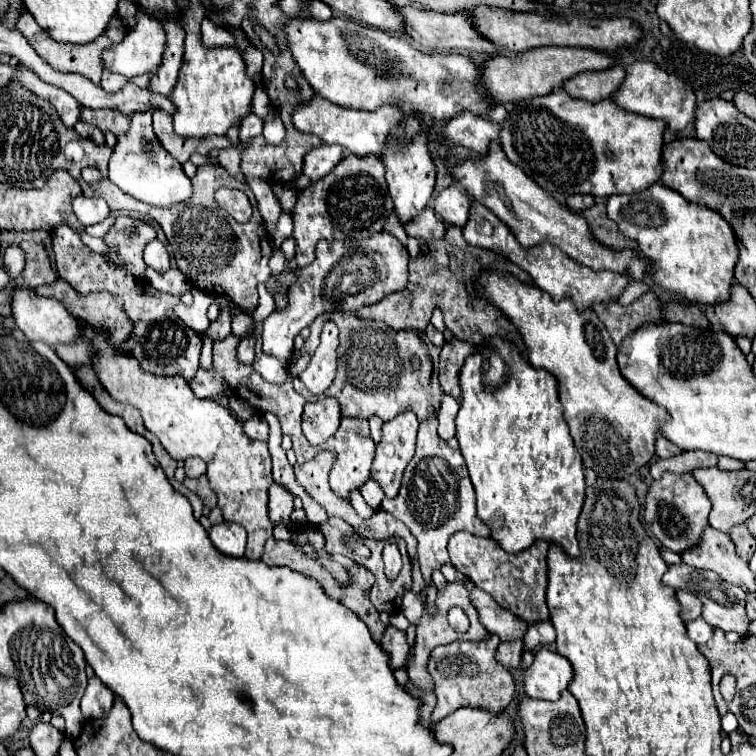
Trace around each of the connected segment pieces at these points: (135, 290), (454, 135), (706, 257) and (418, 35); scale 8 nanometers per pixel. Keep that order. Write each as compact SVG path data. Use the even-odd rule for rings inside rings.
M59 225L57 229L53 229L53 253L55 253L59 277L65 279L81 295L87 295L91 291L109 291L123 299L125 311L129 319L133 321L133 335L125 343L117 345L119 353L127 353L135 357L141 369L147 373L153 373L159 377L181 375L187 383L193 381L199 369L199 355L203 347L201 337L189 327L177 325L173 321L169 323L171 313L167 309L163 309L159 317L159 299L177 299L177 297L153 289L145 279L133 279L129 271L109 263L103 255L93 253L81 241L81 237L67 225Z
M463 111L461 115L447 121L441 135L447 141L455 141L459 145L465 145L467 149L485 155L489 151L491 141L499 141L499 131L501 131L499 123Z
M655 183L635 195L609 197L607 215L627 239L637 241L639 251L649 261L653 285L695 305L713 305L729 299L739 251L729 223L717 211L689 203L681 193Z
M397 7L403 15L403 33L413 39L423 49L429 51L481 51L481 53L497 53L497 47L483 39L471 25L471 21L463 13L439 13L439 11L421 11L415 7Z

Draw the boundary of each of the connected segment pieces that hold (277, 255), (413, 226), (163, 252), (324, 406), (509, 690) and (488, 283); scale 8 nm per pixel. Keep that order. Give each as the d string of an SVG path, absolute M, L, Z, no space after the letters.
M274 250L269 259L269 265L271 265L271 271L273 275L281 275L287 268L287 260L281 250Z
M431 209L421 211L421 215L417 215L413 221L409 221L405 225L405 231L409 237L417 237L417 239L441 239L447 233L447 225L435 217L435 213Z
M153 239L145 247L145 263L147 263L147 267L155 269L157 273L165 273L169 269L169 253L159 239Z
M325 397L317 403L305 403L303 433L311 445L325 443L339 429L339 421L341 409L337 399Z
M489 635L489 639L481 643L459 641L459 651L455 651L455 643L449 643L449 645L437 647L431 653L429 673L435 681L435 695L437 695L437 705L431 713L433 725L465 705L503 711L517 697L513 673L507 671L507 667L503 667L495 657L499 643L501 641L497 635Z
M483 273L477 285L481 285L477 287L481 291L481 297L485 297L489 303L499 307L521 331L523 341L529 349L529 363L557 377L559 399L561 399L561 405L565 407L565 421L583 457L583 465L591 467L599 477L615 477L615 479L627 479L631 473L647 465L655 455L655 441L659 435L659 427L669 421L669 413L661 405L645 399L637 389L629 385L629 381L623 379L615 359L617 347L611 341L605 325L595 315L595 311L587 309L579 313L573 301L569 301L567 297L555 303L549 297L549 293L545 293L543 289L521 283L511 275Z

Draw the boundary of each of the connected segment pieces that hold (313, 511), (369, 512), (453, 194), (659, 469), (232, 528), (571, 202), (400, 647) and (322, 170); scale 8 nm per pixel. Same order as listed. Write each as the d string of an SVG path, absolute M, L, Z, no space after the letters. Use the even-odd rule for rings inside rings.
M289 489L289 491L303 501L303 509L305 509L305 513L307 513L307 521L319 525L319 523L323 523L323 521L327 519L325 509L323 509L319 503L315 503L303 489Z
M352 491L350 499L351 505L361 518L368 519L375 513L375 510L368 506L359 491Z
M451 185L437 195L433 209L447 225L463 227L469 217L469 197L459 187Z
M683 451L671 459L657 459L651 463L651 475L653 479L659 479L663 473L691 473L699 467L715 467L717 455L705 453L705 451Z
M221 523L211 527L209 539L213 547L229 557L243 557L245 553L245 529L237 523Z
M571 195L567 197L567 207L573 211L583 211L595 203L595 197L591 195Z
M387 625L385 631L383 631L383 637L381 637L381 647L391 655L393 669L401 667L405 663L405 659L407 659L407 653L409 653L407 633L393 627L393 625Z
M321 145L313 151L307 153L305 163L303 163L303 173L313 179L319 181L325 175L329 175L329 171L333 171L333 167L345 157L343 147L337 145Z

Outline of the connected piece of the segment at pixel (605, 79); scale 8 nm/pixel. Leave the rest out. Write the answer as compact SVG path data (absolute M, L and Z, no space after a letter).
M615 65L605 71L587 71L571 77L569 81L563 83L561 89L571 99L585 99L591 103L599 103L603 99L609 99L609 95L621 85L625 77L623 65Z

